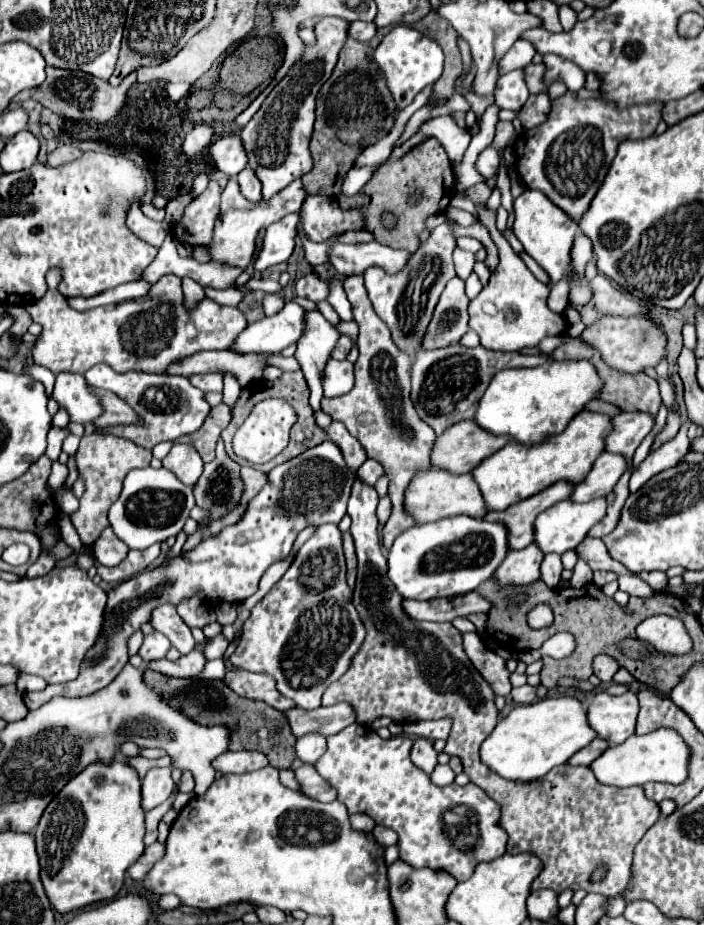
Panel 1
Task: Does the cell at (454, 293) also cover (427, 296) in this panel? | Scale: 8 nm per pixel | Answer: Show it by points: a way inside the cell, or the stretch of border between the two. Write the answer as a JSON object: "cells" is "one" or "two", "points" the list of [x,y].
{"cells":"two","points":[[424,336],[442,291],[446,288],[448,281],[456,276]]}

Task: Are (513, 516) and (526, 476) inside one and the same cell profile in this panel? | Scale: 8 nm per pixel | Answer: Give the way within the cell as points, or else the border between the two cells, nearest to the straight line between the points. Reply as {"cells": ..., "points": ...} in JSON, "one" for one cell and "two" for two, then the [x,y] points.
{"cells":"two","points":[[487,513],[503,511],[505,508],[514,505],[514,503],[529,499],[534,495],[540,494],[540,491],[545,491],[548,487],[552,486]]}

